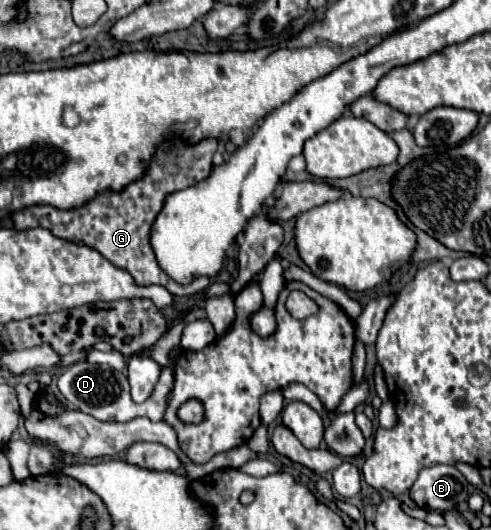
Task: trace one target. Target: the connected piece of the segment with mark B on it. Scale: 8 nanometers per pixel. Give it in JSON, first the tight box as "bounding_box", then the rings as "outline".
{"bounding_box":[410,466,468,512],"outline":[[[428,466],[410,488],[410,498],[426,510],[446,512],[468,500],[468,480],[456,466]]]}

